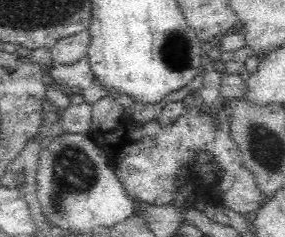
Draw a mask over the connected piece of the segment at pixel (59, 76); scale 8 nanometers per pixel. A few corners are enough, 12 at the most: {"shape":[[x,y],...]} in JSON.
{"shape":[[87,57],[72,63],[55,63],[50,71],[63,89],[85,90],[95,85]]}

